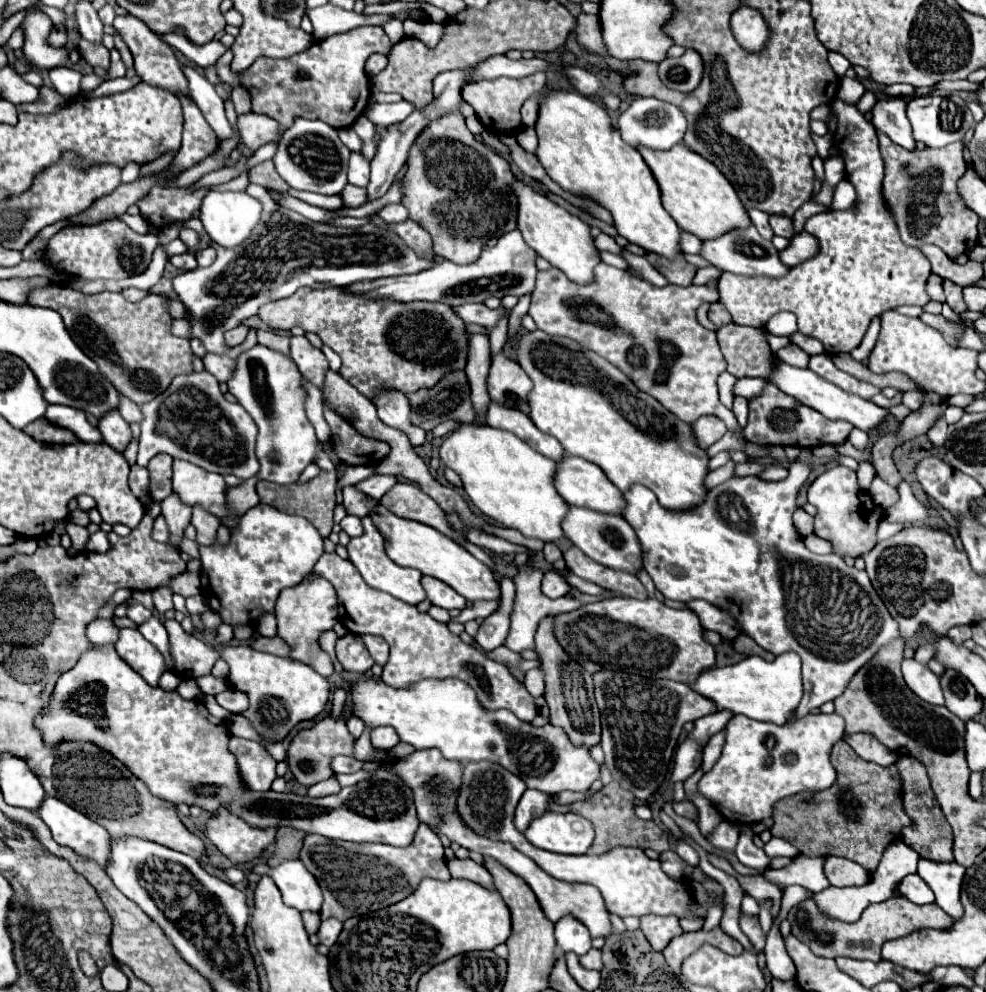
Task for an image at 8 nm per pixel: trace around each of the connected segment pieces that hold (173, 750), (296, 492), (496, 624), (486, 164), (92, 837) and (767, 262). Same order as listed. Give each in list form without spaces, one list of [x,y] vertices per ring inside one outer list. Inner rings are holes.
[[[95,646],[85,652],[79,662],[65,672],[53,692],[51,700],[41,708],[35,716],[35,728],[41,730],[45,746],[57,746],[61,742],[91,742],[101,750],[107,750],[117,760],[121,760],[135,776],[147,784],[149,792],[171,804],[187,804],[199,806],[211,814],[217,814],[225,804],[229,812],[235,812],[241,820],[255,828],[279,828],[291,826],[305,834],[321,834],[335,840],[349,842],[383,842],[391,846],[407,846],[411,844],[419,820],[415,814],[415,804],[411,790],[403,784],[403,780],[393,774],[379,770],[371,780],[363,780],[353,788],[343,788],[339,794],[309,798],[299,796],[295,792],[255,792],[247,788],[243,778],[239,776],[239,766],[235,762],[235,754],[229,750],[229,726],[211,716],[201,700],[185,700],[179,692],[165,692],[163,688],[149,686],[131,666],[127,666],[119,654],[111,646]]]
[[[321,472],[319,476],[315,476],[309,482],[295,482],[291,486],[277,486],[265,480],[257,480],[257,494],[261,498],[261,502],[271,504],[273,508],[285,512],[285,514],[297,514],[307,518],[319,532],[321,536],[329,536],[331,528],[333,528],[333,494],[335,494],[335,482],[337,482],[337,474],[335,472]]]
[[[501,576],[501,604],[499,608],[489,614],[475,636],[477,644],[483,650],[495,650],[497,646],[505,644],[505,638],[509,634],[509,618],[513,612],[513,602],[515,602],[515,584],[511,576]]]
[[[449,114],[435,124],[427,126],[407,158],[405,172],[405,198],[403,206],[409,210],[409,218],[423,224],[433,236],[435,254],[447,256],[449,260],[467,264],[475,260],[481,252],[481,238],[499,238],[509,230],[517,228],[517,196],[513,192],[513,176],[509,162],[493,152],[489,146],[479,142],[467,128],[465,118],[459,114]]]
[[[47,796],[43,800],[43,808],[39,810],[39,816],[41,820],[49,826],[51,834],[53,834],[53,840],[61,846],[67,846],[71,848],[75,854],[79,854],[81,858],[85,860],[91,860],[95,864],[99,864],[101,868],[107,868],[109,862],[111,862],[111,836],[105,828],[101,828],[97,822],[89,820],[85,814],[73,810],[71,806],[67,806],[65,802],[61,800],[55,800],[51,796]]]
[[[753,224],[747,230],[727,232],[727,236],[721,236],[719,240],[703,242],[701,256],[721,270],[743,274],[743,276],[773,276],[773,278],[779,278],[779,276],[787,276],[789,270],[791,270],[787,264],[781,262],[779,250],[769,240],[763,240]]]

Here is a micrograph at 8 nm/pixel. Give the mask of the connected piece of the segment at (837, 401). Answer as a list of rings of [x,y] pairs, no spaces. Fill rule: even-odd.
[[[779,360],[779,368],[775,368],[775,374],[769,376],[769,382],[775,382],[783,392],[795,396],[801,404],[811,406],[813,410],[821,412],[825,418],[829,418],[829,420],[847,420],[855,428],[861,428],[863,432],[873,432],[889,416],[889,410],[877,406],[875,402],[863,400],[861,396],[855,396],[855,394],[849,394],[849,392],[841,390],[839,386],[835,386],[835,384],[823,380],[821,376],[817,376],[815,372],[811,372],[809,368],[801,370],[801,368],[789,366],[781,360]]]

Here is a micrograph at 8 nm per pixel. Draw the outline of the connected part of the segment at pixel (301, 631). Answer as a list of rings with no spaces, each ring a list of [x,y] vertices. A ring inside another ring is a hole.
[[[307,574],[297,586],[285,588],[275,604],[275,616],[277,616],[277,636],[287,640],[291,644],[291,658],[305,662],[321,672],[321,676],[329,678],[333,674],[333,664],[329,656],[319,648],[317,640],[323,630],[329,630],[337,622],[337,594],[331,582],[327,582],[323,576]]]

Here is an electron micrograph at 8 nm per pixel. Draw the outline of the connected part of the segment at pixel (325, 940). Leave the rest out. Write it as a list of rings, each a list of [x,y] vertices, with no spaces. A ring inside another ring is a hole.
[[[327,918],[327,920],[323,920],[321,926],[319,926],[319,930],[317,930],[317,938],[319,938],[319,942],[325,944],[325,946],[335,944],[335,940],[337,940],[341,928],[343,928],[343,924],[341,924],[339,920],[335,920],[335,918]]]

